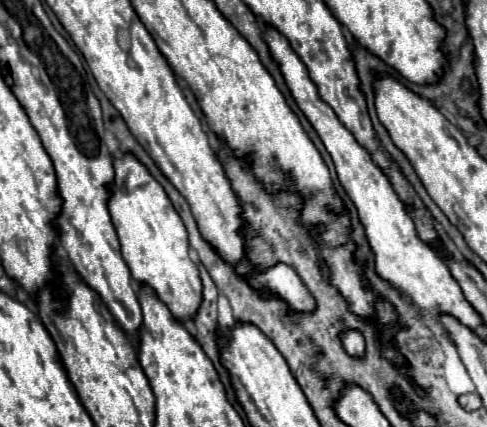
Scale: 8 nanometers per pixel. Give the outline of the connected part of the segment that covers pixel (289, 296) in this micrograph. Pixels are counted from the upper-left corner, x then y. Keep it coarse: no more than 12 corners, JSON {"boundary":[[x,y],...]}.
{"boundary":[[285,264],[253,276],[255,288],[281,296],[295,312],[315,308],[301,278]]}

